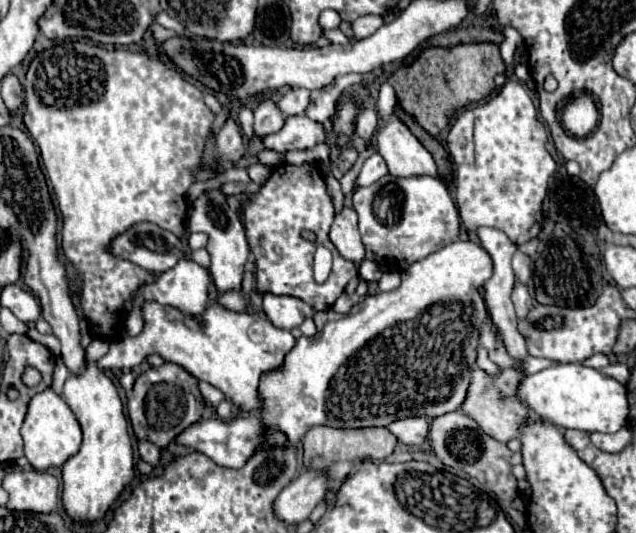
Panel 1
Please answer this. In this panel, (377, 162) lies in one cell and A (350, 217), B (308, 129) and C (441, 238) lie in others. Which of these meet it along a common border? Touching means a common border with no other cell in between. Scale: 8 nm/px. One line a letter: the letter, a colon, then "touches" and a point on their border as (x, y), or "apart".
A: apart
B: apart
C: touches (373, 182)

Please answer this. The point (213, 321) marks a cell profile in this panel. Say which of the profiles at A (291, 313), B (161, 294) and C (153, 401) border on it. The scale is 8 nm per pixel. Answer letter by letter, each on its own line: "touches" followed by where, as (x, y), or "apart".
A: touches (273, 323)
B: touches (167, 305)
C: touches (184, 368)

